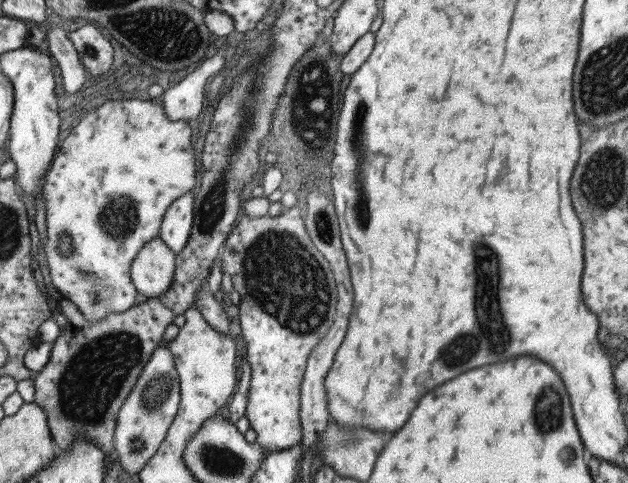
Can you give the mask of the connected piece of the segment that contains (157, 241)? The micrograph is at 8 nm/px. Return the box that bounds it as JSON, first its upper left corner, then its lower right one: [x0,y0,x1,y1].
[129,236,174,299]

